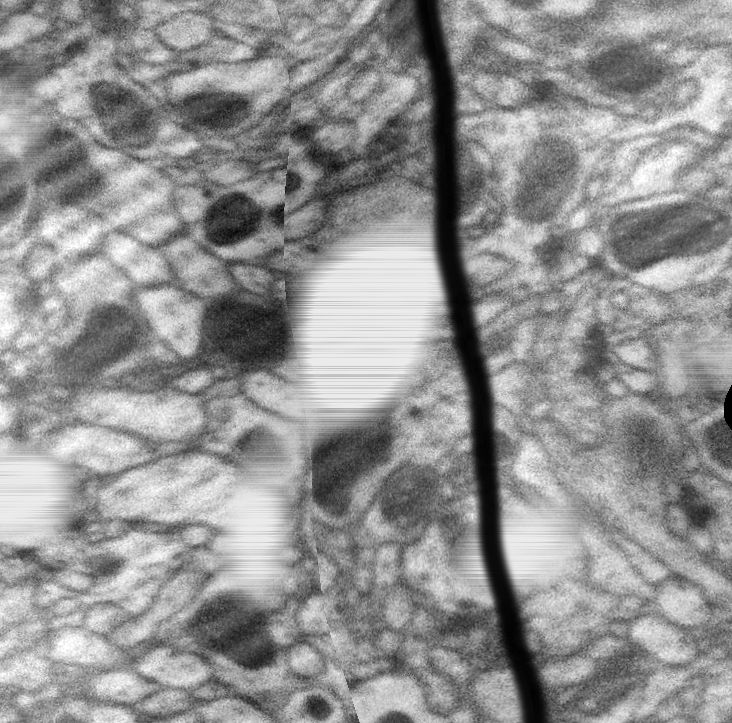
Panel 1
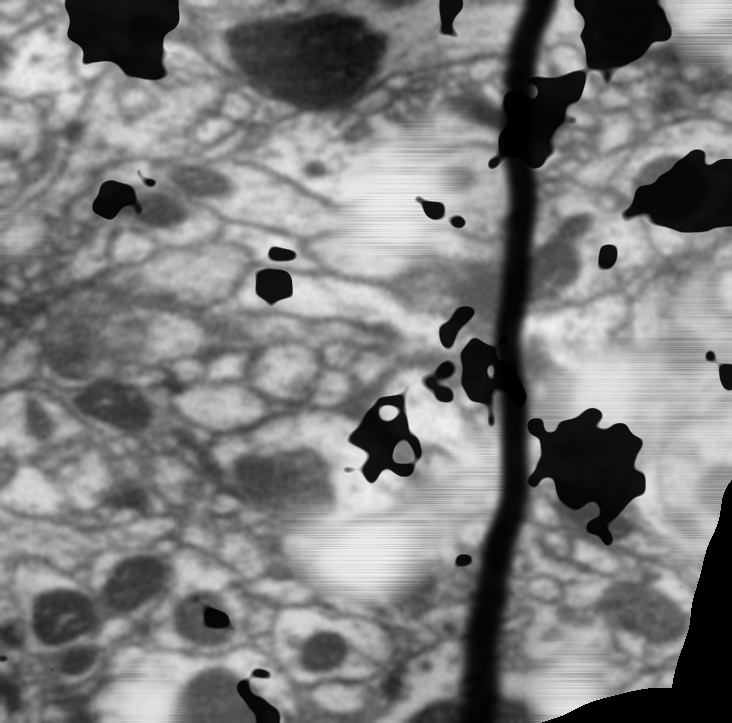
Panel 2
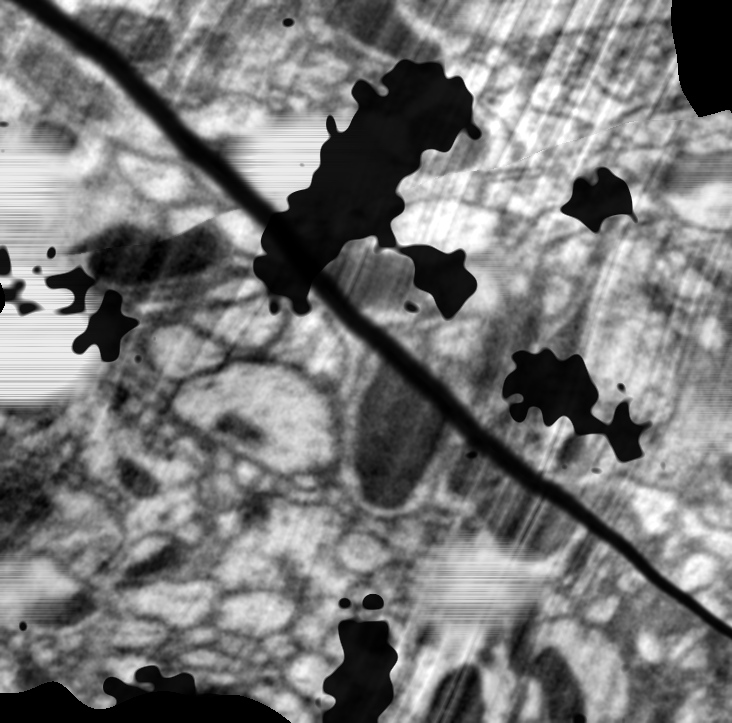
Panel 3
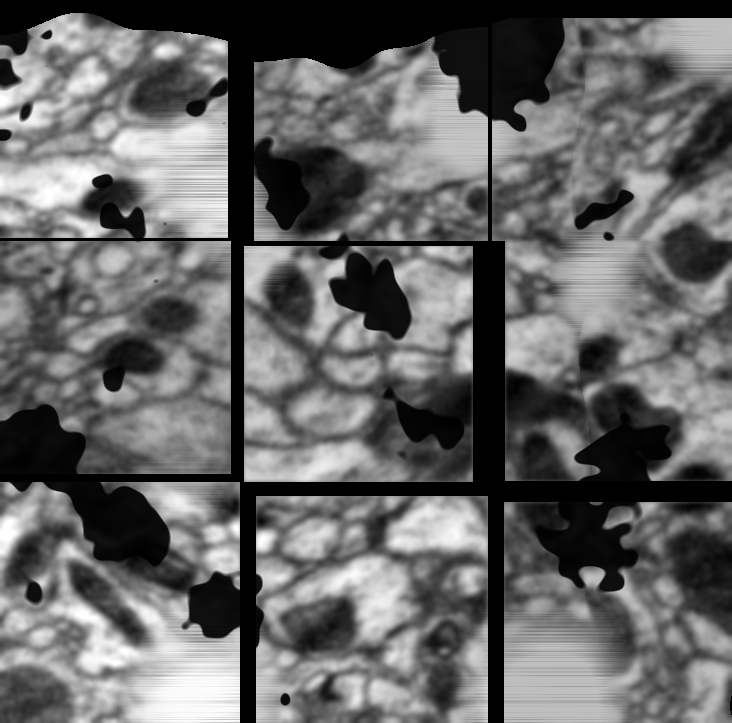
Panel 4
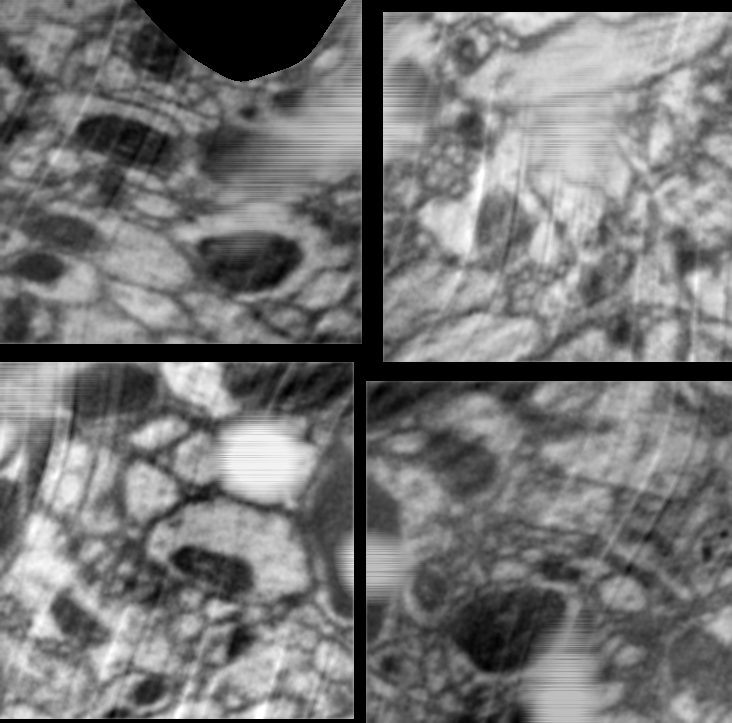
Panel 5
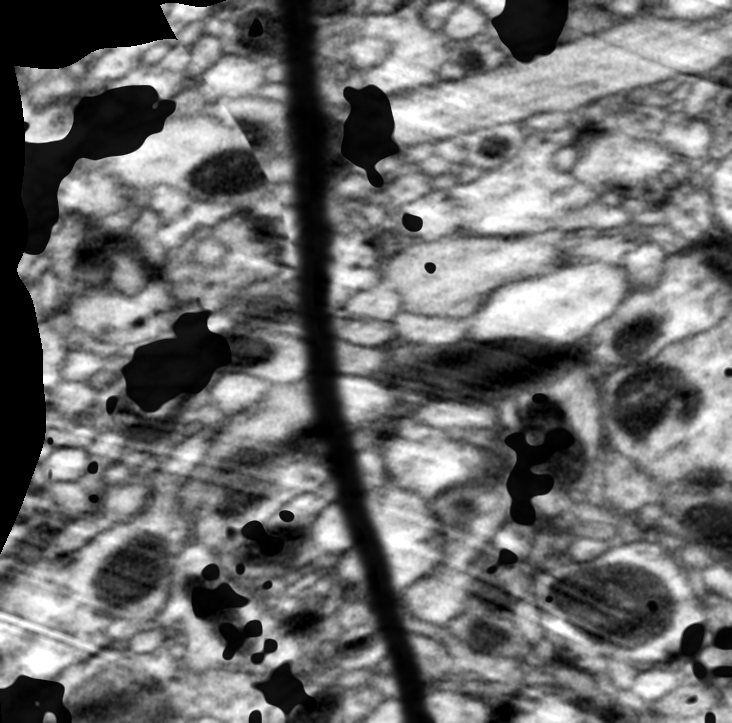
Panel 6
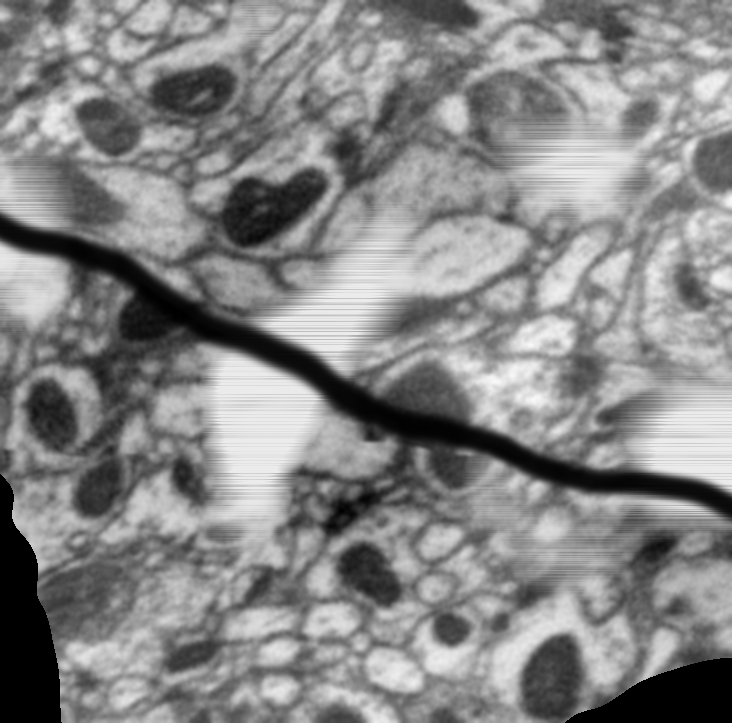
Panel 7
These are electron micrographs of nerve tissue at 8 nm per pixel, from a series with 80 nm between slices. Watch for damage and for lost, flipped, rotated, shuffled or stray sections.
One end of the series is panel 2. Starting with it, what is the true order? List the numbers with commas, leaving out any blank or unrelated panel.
2, 4, 6, 5, 3, 7, 1

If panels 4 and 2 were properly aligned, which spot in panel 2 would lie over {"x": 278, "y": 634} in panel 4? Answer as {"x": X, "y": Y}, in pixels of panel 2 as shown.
{"x": 220, "y": 475}

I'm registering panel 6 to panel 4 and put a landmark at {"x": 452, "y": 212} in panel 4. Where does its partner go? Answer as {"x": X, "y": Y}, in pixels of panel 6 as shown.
{"x": 462, "y": 166}

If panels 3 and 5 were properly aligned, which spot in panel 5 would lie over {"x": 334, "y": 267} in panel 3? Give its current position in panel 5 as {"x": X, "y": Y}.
{"x": 293, "y": 370}

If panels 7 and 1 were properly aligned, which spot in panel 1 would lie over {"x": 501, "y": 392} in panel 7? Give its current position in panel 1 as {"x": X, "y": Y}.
{"x": 437, "y": 391}

